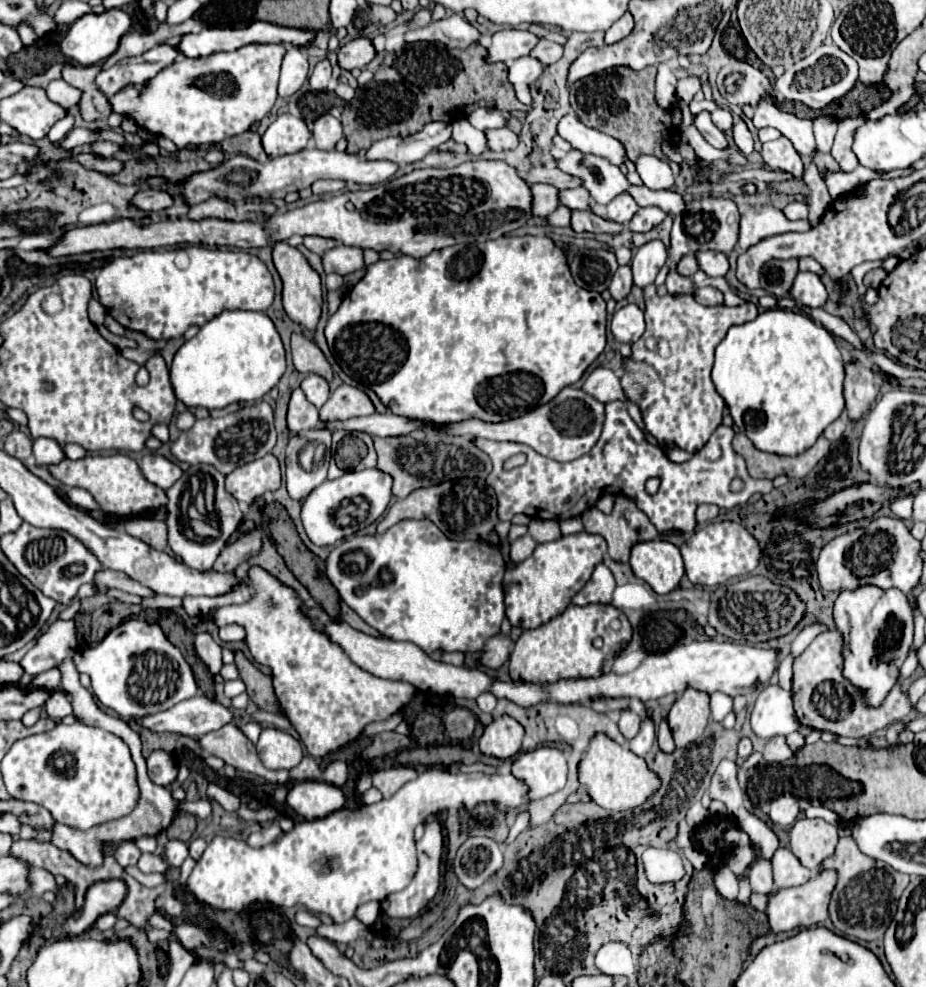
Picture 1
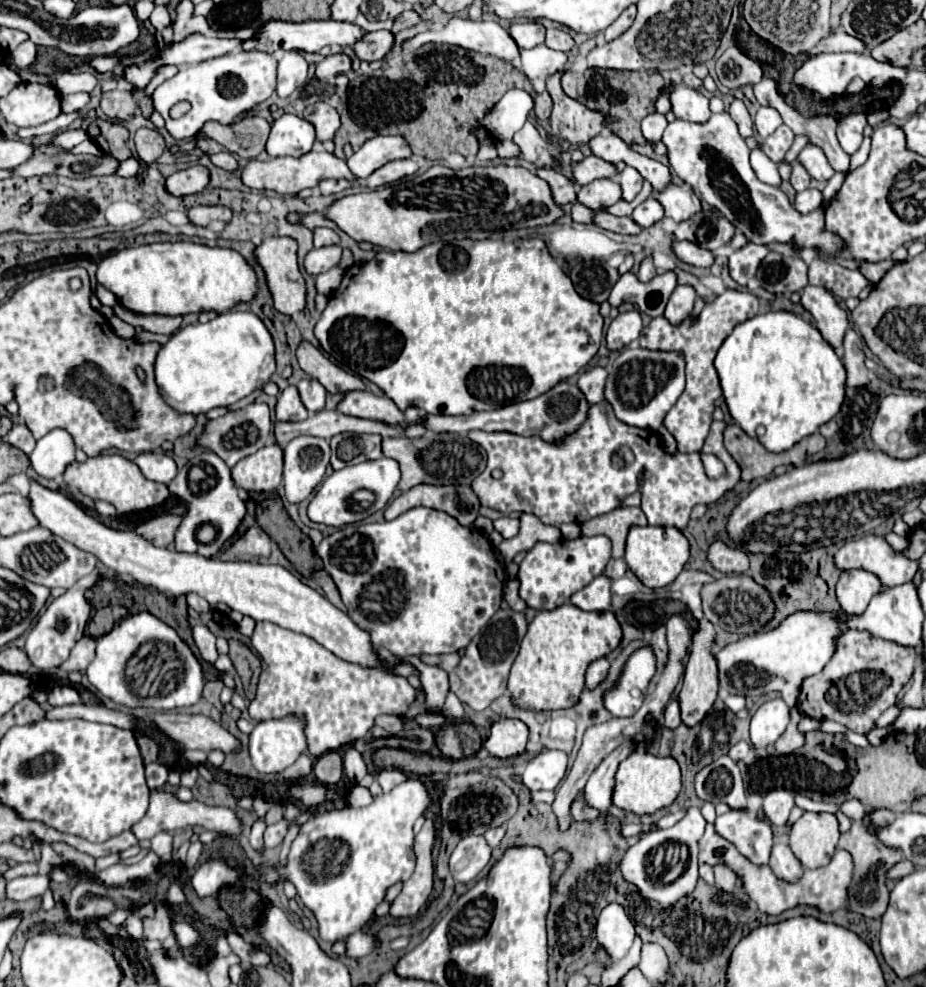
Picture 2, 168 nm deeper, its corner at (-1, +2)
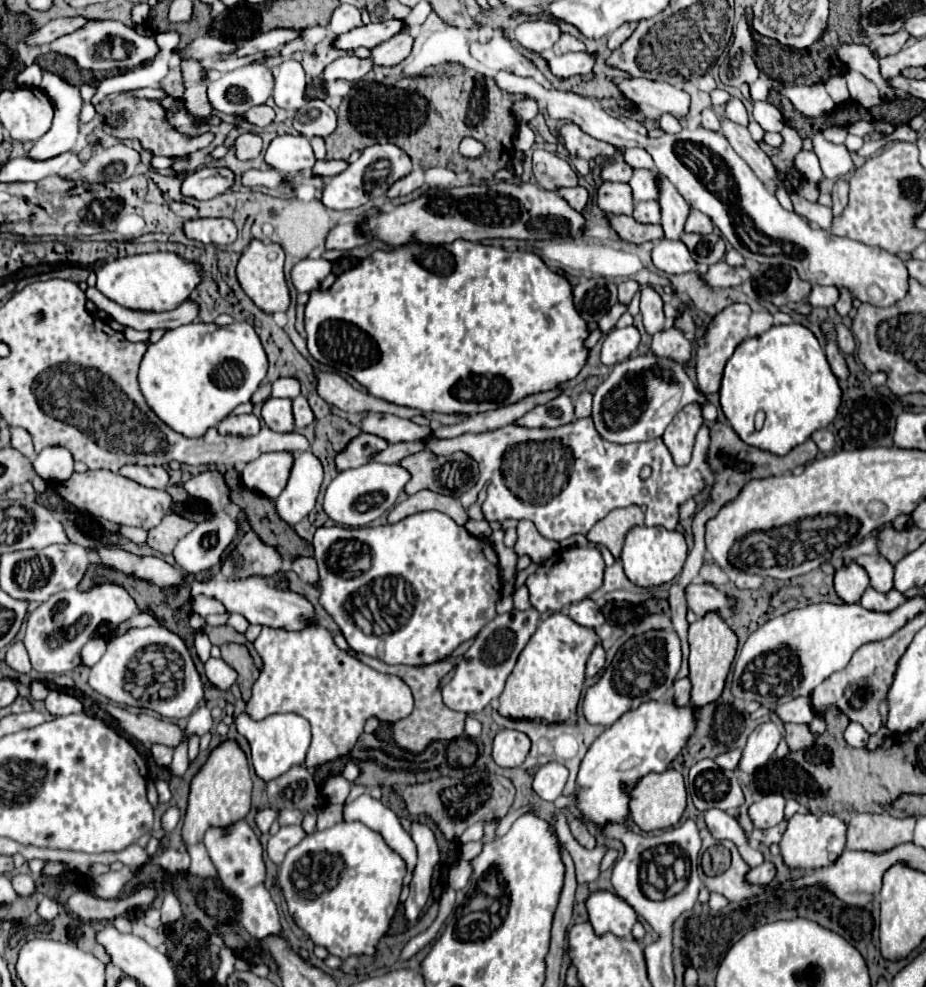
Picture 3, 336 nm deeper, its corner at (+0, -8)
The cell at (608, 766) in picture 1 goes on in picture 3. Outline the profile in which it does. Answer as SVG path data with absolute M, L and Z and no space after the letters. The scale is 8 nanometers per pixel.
M667 769L663 773L649 773L645 775L637 787L631 791L631 819L639 825L639 829L651 833L659 829L667 829L679 823L685 807L687 807L687 793L683 775L675 769Z

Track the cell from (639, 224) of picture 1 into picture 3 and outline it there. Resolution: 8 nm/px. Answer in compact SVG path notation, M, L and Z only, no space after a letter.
M645 201L645 203L637 203L633 217L639 223L659 223L661 219L661 207L657 207L657 201Z

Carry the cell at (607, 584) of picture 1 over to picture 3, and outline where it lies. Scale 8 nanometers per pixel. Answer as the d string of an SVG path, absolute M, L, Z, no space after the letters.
M583 599L579 603L573 603L569 607L569 617L575 623L579 623L583 627L589 627L589 629L599 629L603 623L606 623L606 619L599 611L599 607L591 599Z

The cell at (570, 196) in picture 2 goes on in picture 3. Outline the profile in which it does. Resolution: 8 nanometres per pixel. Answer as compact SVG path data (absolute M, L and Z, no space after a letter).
M573 187L573 189L559 189L559 195L577 211L583 211L589 201L589 191L585 187Z

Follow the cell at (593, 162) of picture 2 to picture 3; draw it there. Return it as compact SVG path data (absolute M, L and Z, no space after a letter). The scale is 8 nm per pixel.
M613 161L603 167L601 177L605 181L629 181L633 175L633 167L627 165L625 161Z

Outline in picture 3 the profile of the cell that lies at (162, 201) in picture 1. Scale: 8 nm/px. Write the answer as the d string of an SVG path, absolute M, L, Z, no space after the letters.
M203 167L195 173L189 173L183 181L183 195L193 199L213 199L229 191L235 183L235 173L227 167Z

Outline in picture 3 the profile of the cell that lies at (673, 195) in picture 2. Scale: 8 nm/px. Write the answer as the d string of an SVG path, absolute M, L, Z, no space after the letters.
M691 209L689 217L687 217L687 223L685 223L685 231L699 233L699 235L709 235L709 233L713 233L713 229L715 229L713 221L705 213L701 213L697 209Z

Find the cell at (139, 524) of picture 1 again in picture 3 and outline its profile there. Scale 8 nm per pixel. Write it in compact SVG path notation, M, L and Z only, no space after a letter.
M169 511L157 527L149 529L149 547L159 553L173 553L177 541L185 537L195 525L197 523L187 521L185 517Z

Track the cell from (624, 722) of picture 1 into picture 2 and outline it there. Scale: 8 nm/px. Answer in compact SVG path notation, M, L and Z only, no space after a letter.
M650 647L638 649L632 653L624 665L618 689L606 693L604 705L614 717L632 717L646 695L646 687L656 673L656 659Z

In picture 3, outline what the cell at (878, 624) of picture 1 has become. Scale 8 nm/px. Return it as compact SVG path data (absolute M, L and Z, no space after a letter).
M855 561L841 567L835 573L835 591L845 603L857 603L867 587L869 587L869 575Z

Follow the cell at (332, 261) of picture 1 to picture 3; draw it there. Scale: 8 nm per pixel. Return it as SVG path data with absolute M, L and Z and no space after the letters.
M303 259L291 269L291 281L299 293L309 293L321 285L321 281L331 273L331 263L327 259Z

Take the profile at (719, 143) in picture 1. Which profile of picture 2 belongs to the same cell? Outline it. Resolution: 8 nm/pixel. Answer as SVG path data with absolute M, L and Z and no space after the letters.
M678 83L670 85L668 93L672 101L672 111L678 119L692 121L692 123L706 123L712 117L710 99L704 93L696 89L680 87Z

